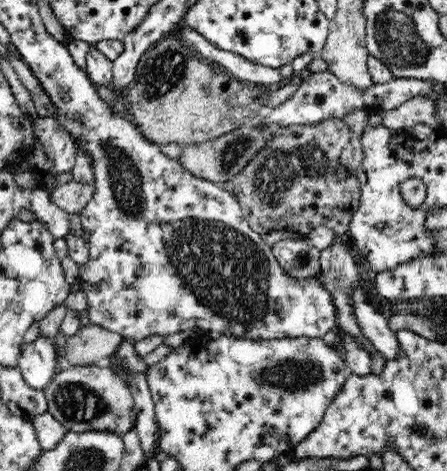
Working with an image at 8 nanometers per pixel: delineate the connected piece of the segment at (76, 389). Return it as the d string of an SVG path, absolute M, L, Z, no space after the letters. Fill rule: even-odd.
M103 363L64 369L54 375L53 382L43 392L48 411L68 431L106 432L121 437L135 427L137 410L128 385Z

